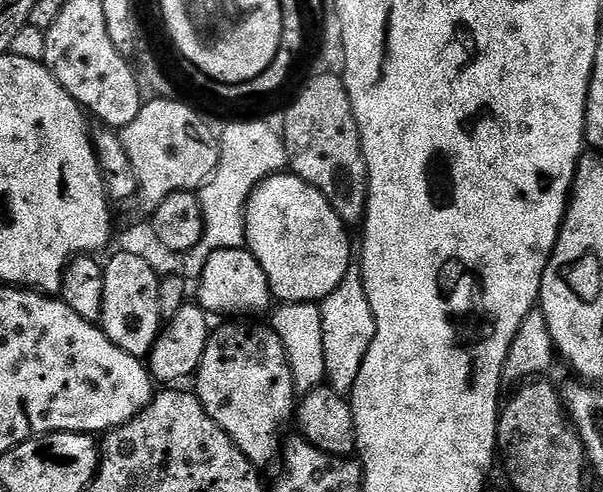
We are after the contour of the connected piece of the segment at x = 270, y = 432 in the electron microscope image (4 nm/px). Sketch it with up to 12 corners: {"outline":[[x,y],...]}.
{"outline":[[270,324],[207,340],[193,392],[252,465],[278,462],[297,413]]}

